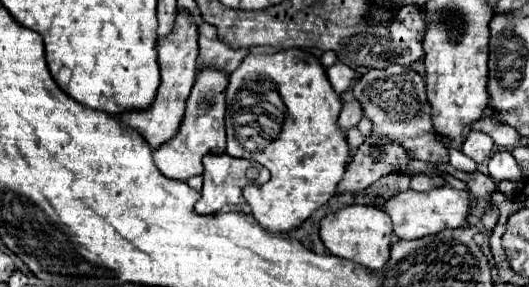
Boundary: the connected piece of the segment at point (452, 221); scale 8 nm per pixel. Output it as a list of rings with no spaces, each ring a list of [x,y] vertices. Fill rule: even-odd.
[[[449,185],[427,193],[417,193],[409,189],[409,191],[395,193],[391,199],[387,199],[383,205],[383,211],[391,217],[393,231],[399,239],[419,239],[425,235],[435,235],[443,229],[461,227],[469,213],[469,193],[453,189]]]

